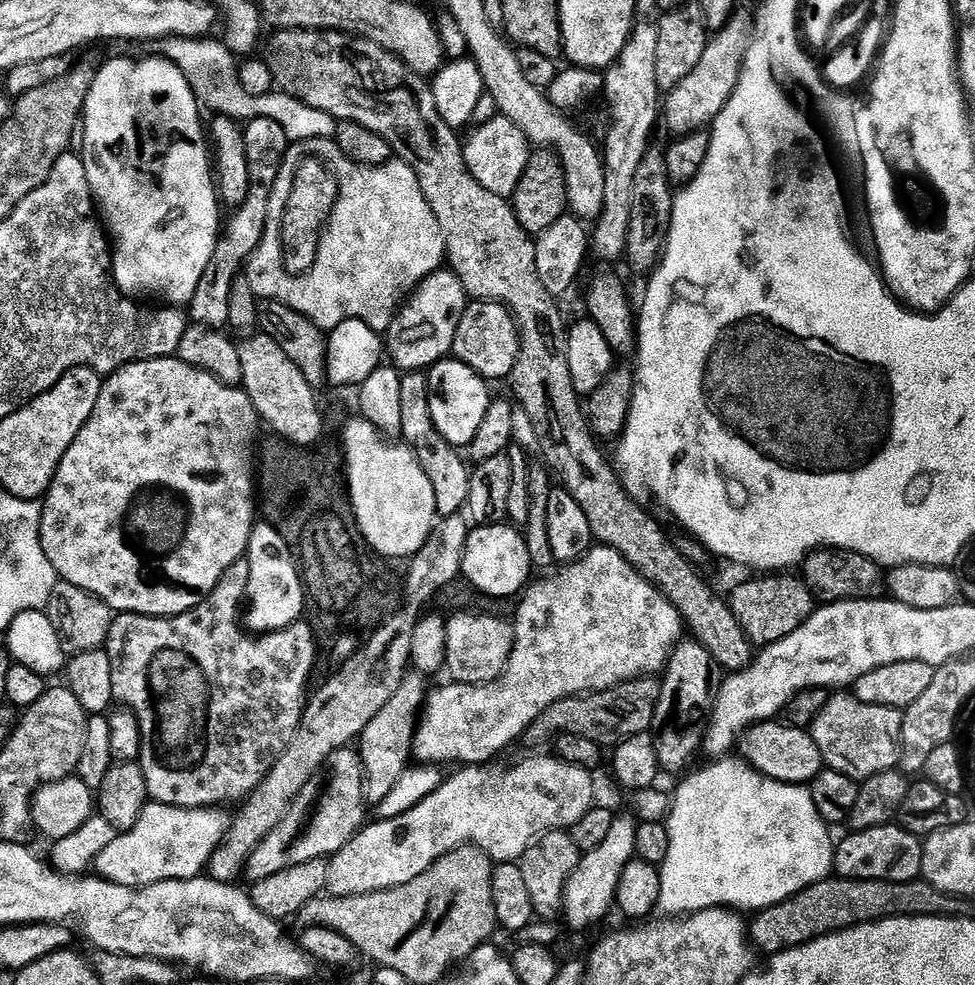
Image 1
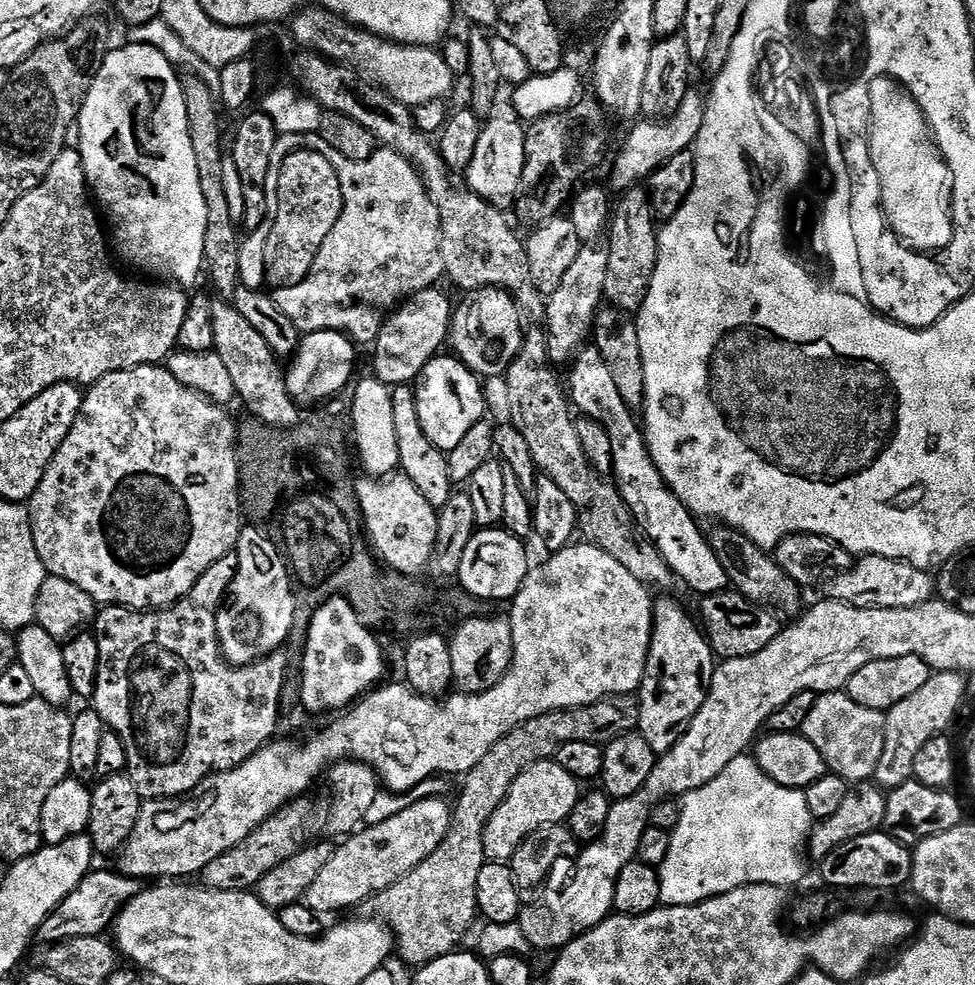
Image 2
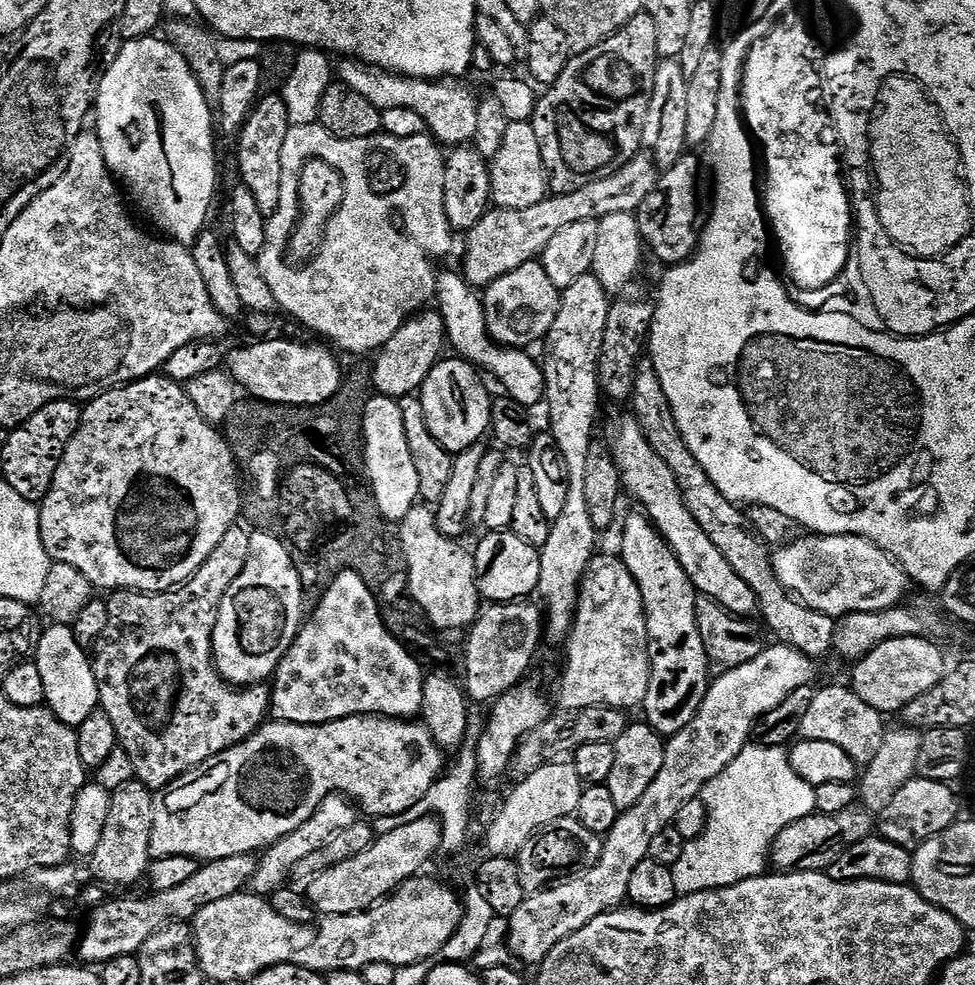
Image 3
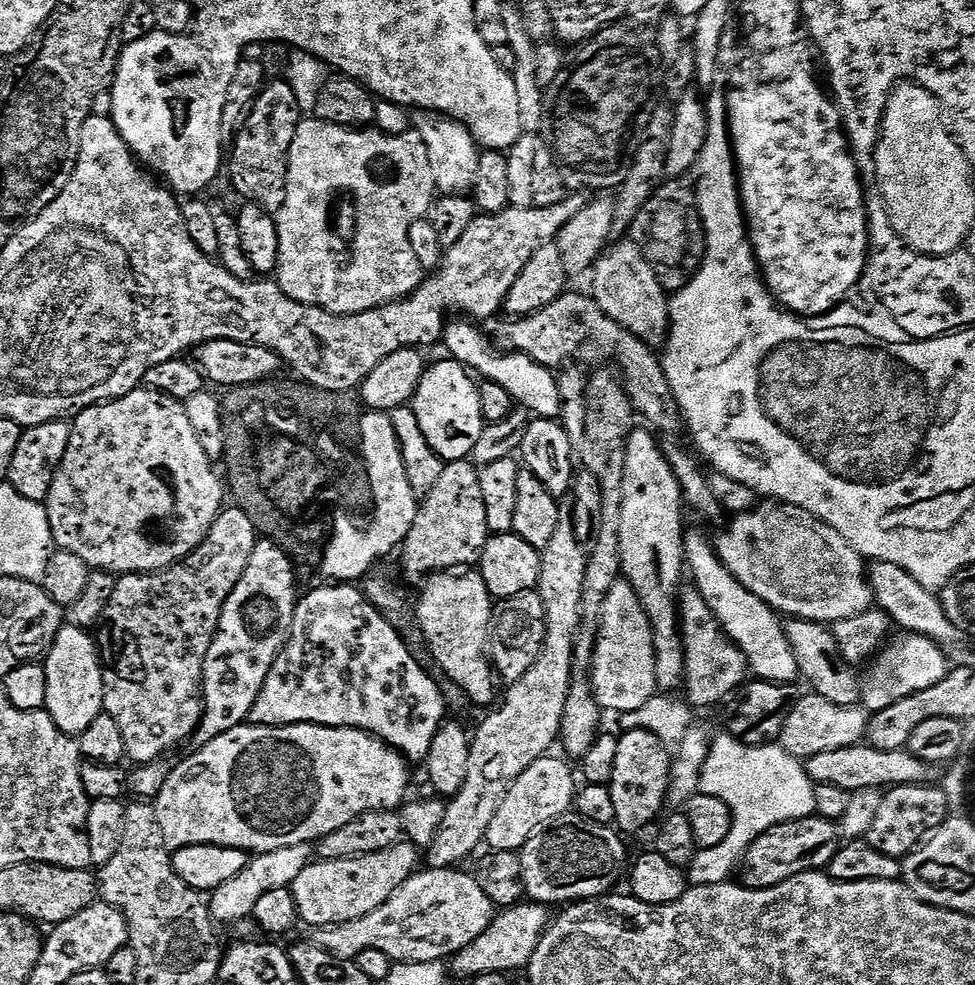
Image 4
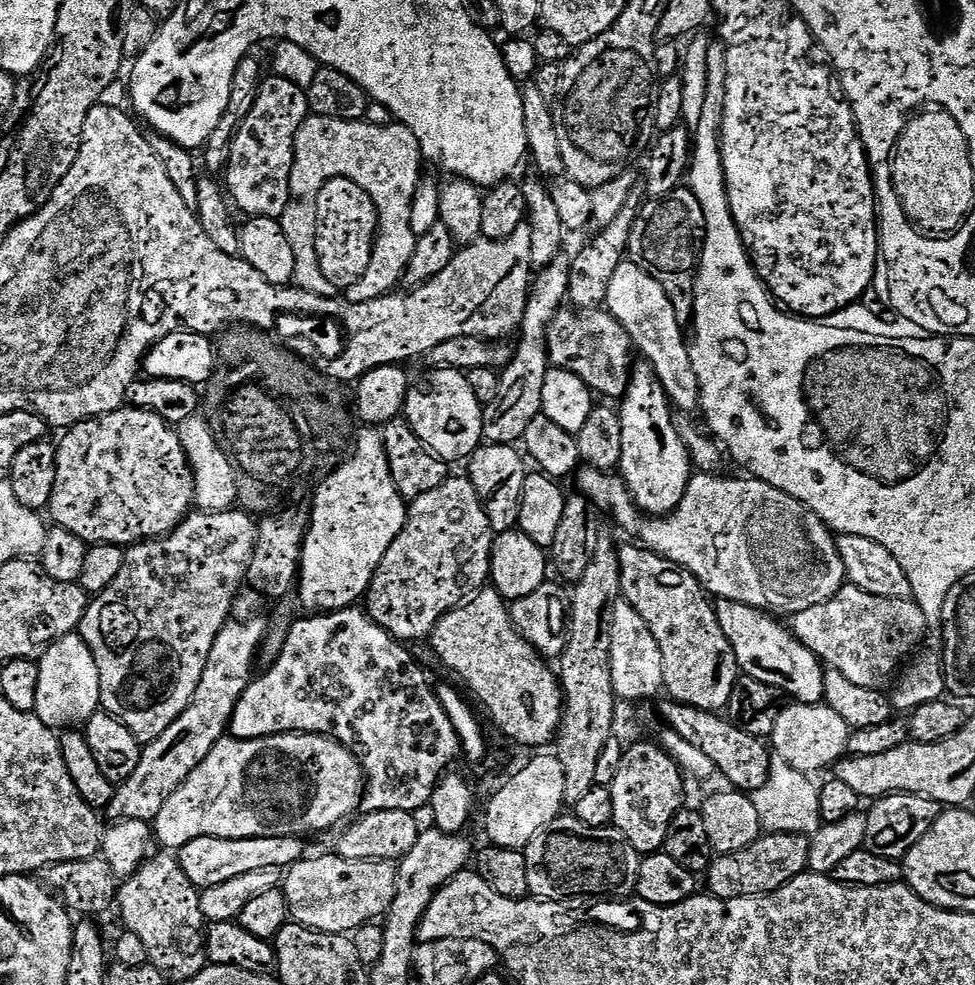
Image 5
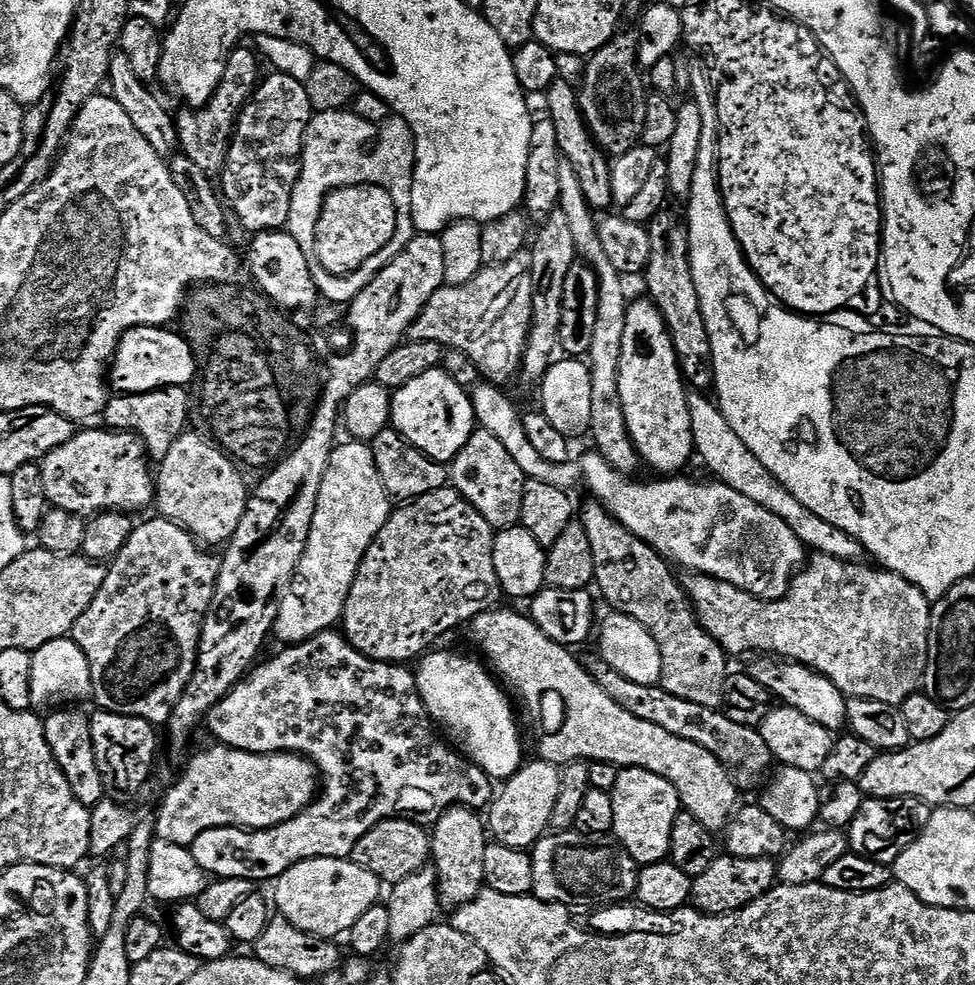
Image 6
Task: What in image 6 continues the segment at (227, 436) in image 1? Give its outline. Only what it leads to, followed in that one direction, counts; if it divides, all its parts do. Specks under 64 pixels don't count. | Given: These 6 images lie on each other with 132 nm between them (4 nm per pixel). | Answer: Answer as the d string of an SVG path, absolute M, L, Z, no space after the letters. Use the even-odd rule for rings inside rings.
M107 427L77 431L58 450L44 457L40 464L42 486L46 486L49 505L88 518L97 512L127 512L136 514L139 508L153 503L156 495L153 469L148 469L150 457L139 436L118 432Z

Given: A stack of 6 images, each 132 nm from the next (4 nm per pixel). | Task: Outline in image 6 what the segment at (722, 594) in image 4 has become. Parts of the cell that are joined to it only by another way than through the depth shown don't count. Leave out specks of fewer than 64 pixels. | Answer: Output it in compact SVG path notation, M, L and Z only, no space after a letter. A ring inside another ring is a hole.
M760 654L753 660L756 661L746 668L747 675L762 682L762 686L766 686L766 690L771 692L777 701L806 714L806 718L818 722L818 726L828 729L833 734L839 733L847 725L848 700L844 693L838 690L838 686L830 682L830 678L806 667L805 664L793 664L771 654Z

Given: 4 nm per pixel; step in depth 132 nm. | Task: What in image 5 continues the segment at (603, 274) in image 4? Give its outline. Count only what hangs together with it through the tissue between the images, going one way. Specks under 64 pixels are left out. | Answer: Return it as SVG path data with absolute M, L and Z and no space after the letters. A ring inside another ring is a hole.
M625 262L614 270L614 278L610 278L610 290L606 301L607 311L628 331L635 351L640 352L645 361L651 364L657 378L668 395L668 403L680 414L700 412L700 387L696 384L696 375L692 369L692 354L685 329L674 314L674 306L670 306L670 298L666 298L666 290L646 274L638 265Z

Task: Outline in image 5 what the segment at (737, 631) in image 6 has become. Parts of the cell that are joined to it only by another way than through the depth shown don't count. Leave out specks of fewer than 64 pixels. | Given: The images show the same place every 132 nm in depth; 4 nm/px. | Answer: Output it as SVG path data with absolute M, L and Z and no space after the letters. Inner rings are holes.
M845 583L834 598L795 613L791 620L792 635L820 659L821 665L838 670L838 674L854 682L854 686L877 690L883 689L883 684L887 685L901 671L928 628L915 600L866 594L866 590L850 583Z

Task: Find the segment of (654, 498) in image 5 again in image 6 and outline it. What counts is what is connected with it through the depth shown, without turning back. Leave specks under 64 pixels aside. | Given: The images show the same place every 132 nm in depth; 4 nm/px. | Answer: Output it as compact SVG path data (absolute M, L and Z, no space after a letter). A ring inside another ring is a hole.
M633 299L629 303L626 326L622 326L615 395L624 412L632 443L646 464L656 474L676 474L694 456L689 389L686 387L684 373L680 370L680 360L672 345L672 336L668 332L664 315L652 299L643 299Z

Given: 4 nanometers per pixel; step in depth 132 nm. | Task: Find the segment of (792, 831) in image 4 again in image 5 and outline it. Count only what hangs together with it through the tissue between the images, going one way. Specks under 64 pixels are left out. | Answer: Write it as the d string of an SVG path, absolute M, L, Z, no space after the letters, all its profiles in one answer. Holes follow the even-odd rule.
M768 832L762 834L750 846L730 854L716 854L712 863L708 865L706 879L708 879L707 895L717 896L720 900L730 898L746 898L747 896L765 896L790 882L796 876L804 875L808 866L809 837L799 832Z

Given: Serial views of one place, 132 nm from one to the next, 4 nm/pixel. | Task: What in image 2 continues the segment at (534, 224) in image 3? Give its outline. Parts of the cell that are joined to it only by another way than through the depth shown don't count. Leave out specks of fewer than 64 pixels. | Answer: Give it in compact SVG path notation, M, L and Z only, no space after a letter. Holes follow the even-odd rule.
M690 94L672 116L667 118L644 118L648 120L641 119L639 121L641 124L629 134L624 144L624 150L616 160L616 170L612 176L613 185L611 184L611 187L627 190L643 185L672 158L689 151L695 145L698 134L704 125L705 109L705 97Z

